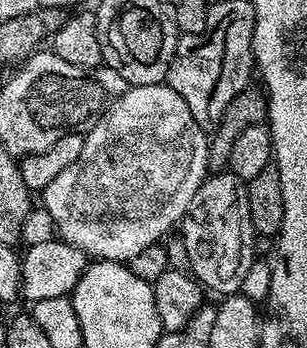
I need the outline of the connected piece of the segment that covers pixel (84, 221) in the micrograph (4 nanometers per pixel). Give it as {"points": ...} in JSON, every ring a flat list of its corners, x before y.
{"points":[[166,83,161,85,132,85,115,99,112,105,107,108,107,112,100,115,99,122,85,134,81,155,77,159,77,163,69,163,69,167,65,167,65,171,61,171,61,175,57,175,57,179,53,179,53,183,49,183,49,187,41,190,42,208,47,209,49,215,52,216,54,232,70,245,77,246,81,252,87,254,88,258,130,263,133,255,145,251,145,247,162,242,164,240,162,237,174,225,176,228,182,222,193,195,197,195,197,187,201,187,201,183,209,173,208,142,208,134,197,123,197,119,193,119,193,111,189,111,189,103,185,103,185,99,181,99,181,95,177,95,177,91,170,89]]}

